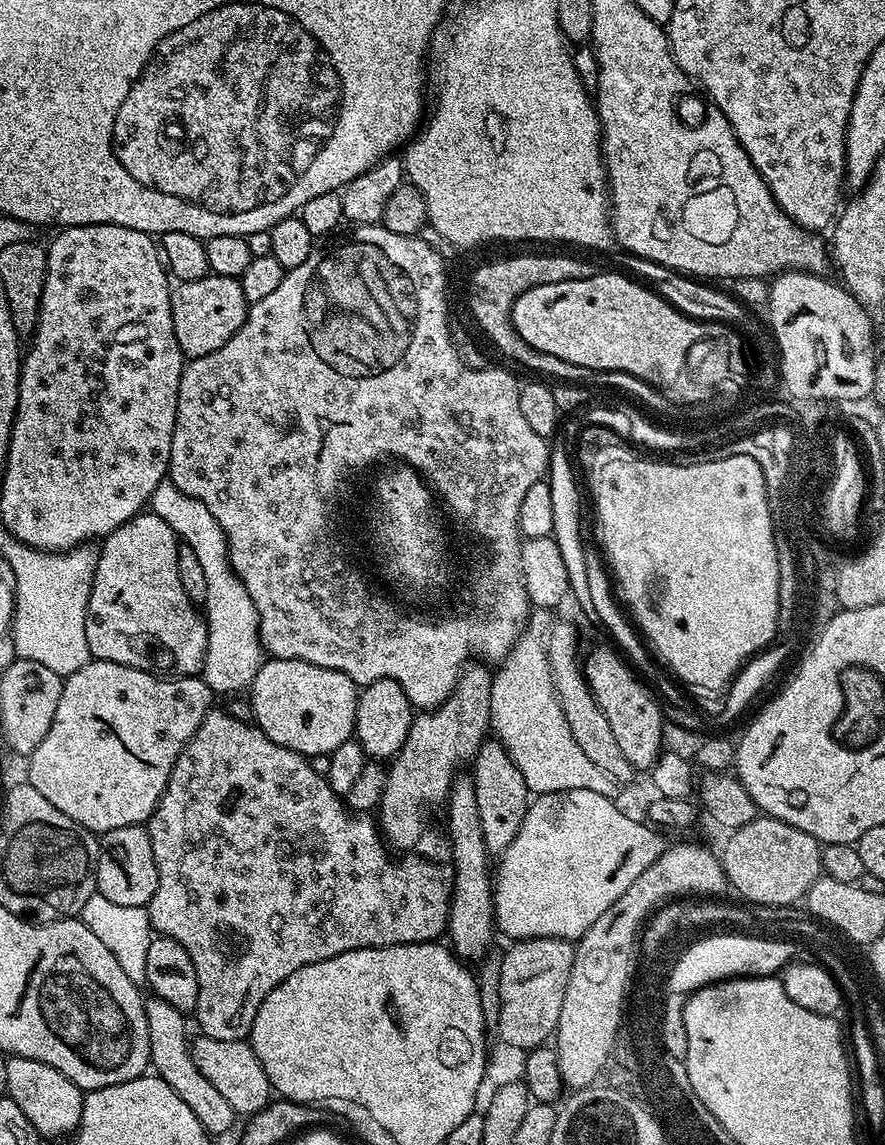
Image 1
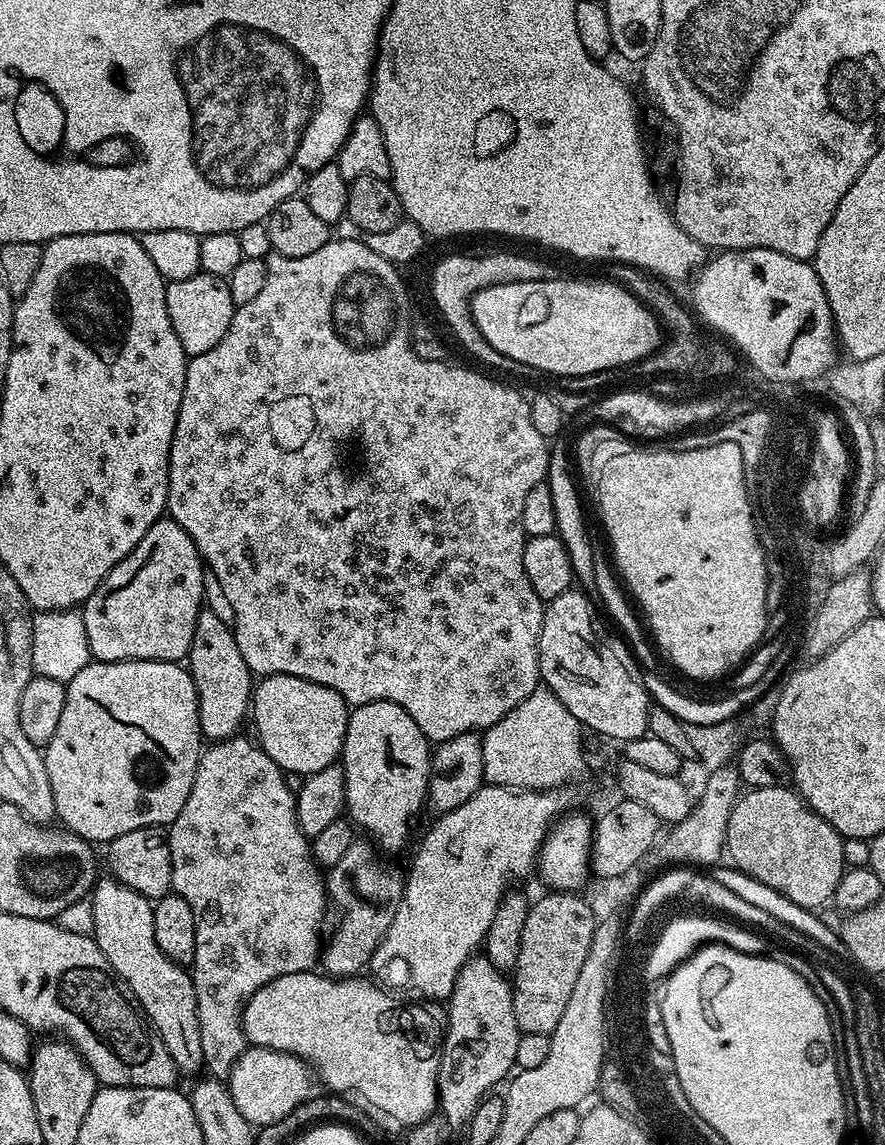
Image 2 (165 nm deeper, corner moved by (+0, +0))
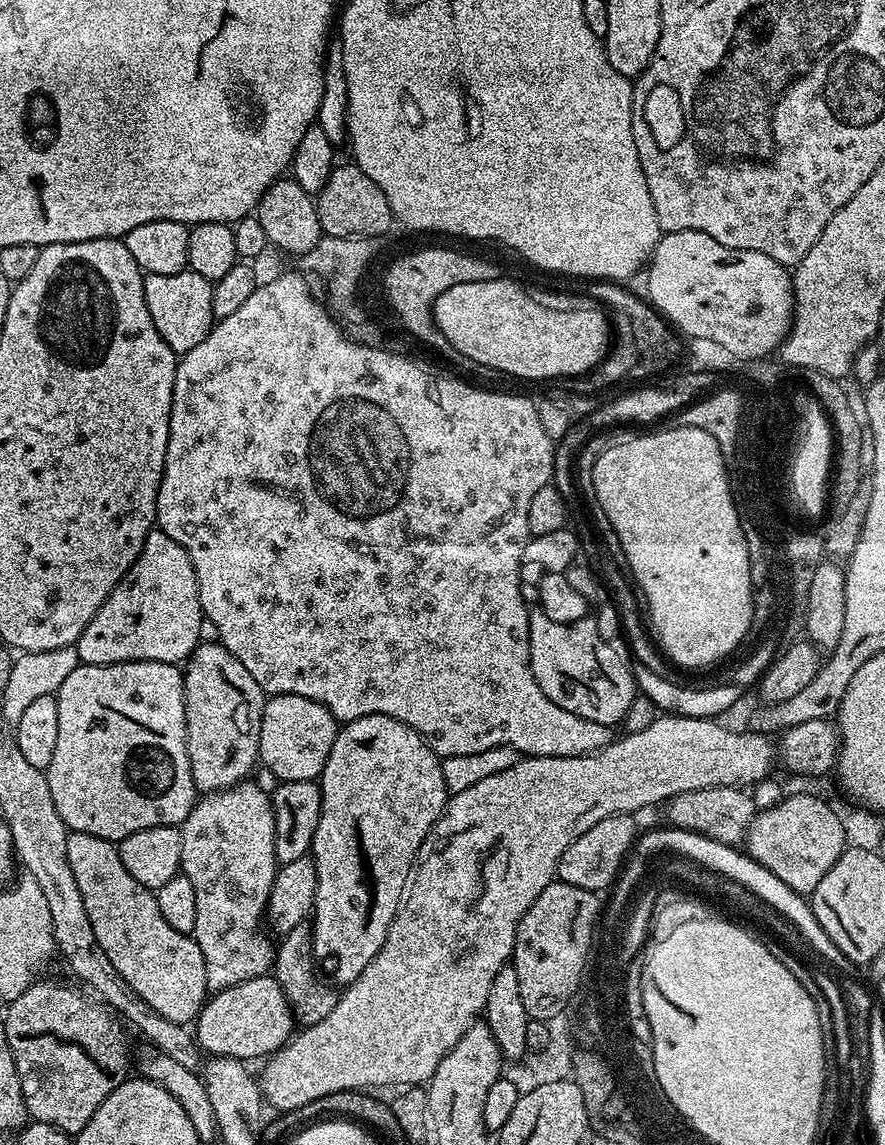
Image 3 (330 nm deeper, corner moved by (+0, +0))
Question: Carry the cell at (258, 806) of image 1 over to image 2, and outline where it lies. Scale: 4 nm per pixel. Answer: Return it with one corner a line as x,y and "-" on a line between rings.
237,734
230,740
217,740
209,743
201,751
198,770
194,774
194,786
190,786
190,798
186,798
186,806
174,818
174,822
167,825
166,835
170,846
170,866
172,867
172,892
186,898
194,910
194,930
196,931
196,949
190,965
194,994
196,995
196,1009
198,1010
198,1030
202,1034
202,1058
204,1068
213,1077
226,1078
238,1062
246,1047
244,1035
244,1008
274,978
282,978
286,974
298,974
317,967
322,956
322,936
324,919
330,913
330,901
325,877
322,869
312,856
312,846
309,837
305,836
296,817
296,792
288,789
286,773
264,753
259,743
250,741
244,734

